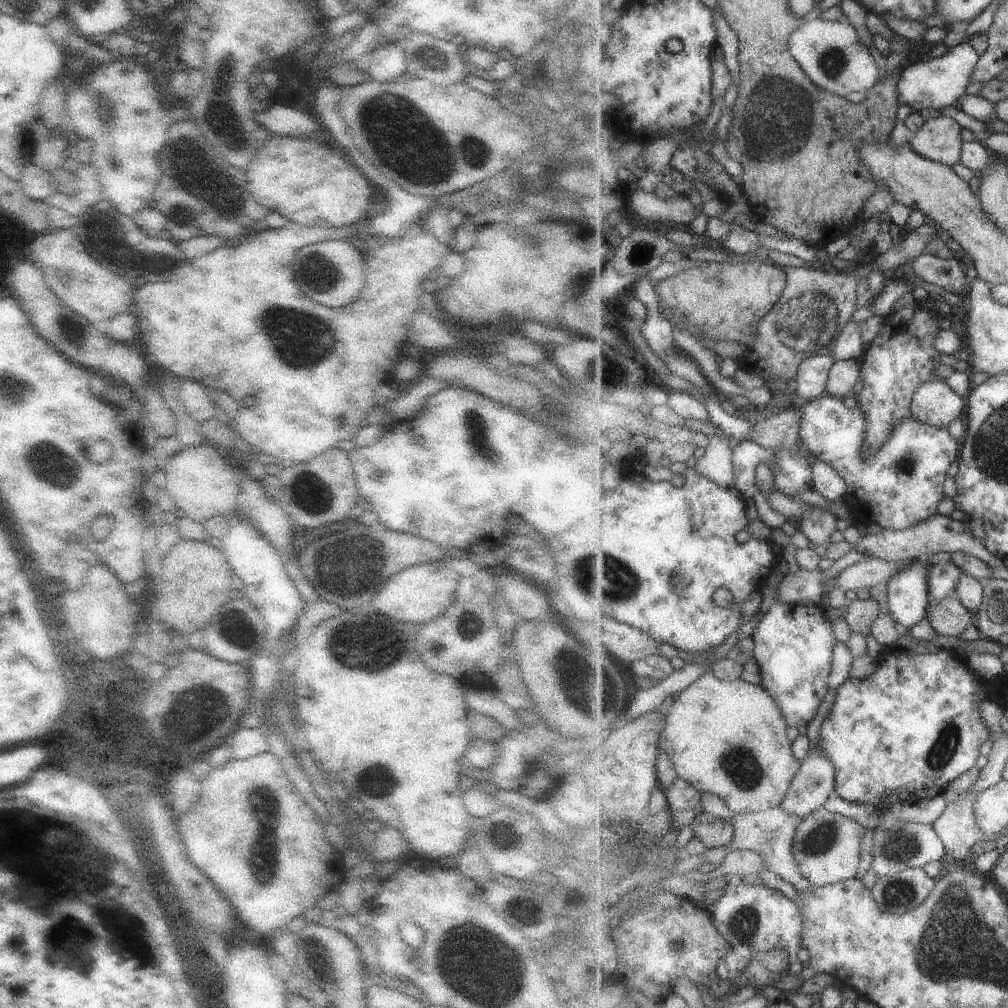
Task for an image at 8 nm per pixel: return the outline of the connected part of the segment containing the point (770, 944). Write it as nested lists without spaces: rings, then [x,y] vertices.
[[[730,884],[725,886],[725,893],[719,901],[708,906],[715,918],[717,927],[734,945],[734,952],[719,968],[719,974],[727,981],[746,972],[752,958],[774,949],[784,949],[789,952],[789,974],[800,974],[806,966],[800,958],[800,948],[803,948],[804,919],[796,901],[790,900],[782,892],[765,885],[748,886],[748,884]]]

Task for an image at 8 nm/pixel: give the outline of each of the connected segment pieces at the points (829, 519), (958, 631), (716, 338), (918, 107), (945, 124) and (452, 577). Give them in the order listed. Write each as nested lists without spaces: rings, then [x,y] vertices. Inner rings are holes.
[[[814,505],[797,526],[806,534],[815,548],[824,545],[828,547],[832,534],[838,528],[838,517]]]
[[[950,595],[932,608],[931,604],[927,618],[939,634],[958,637],[972,624],[970,609],[957,596]]]
[[[770,260],[697,263],[699,265],[688,267],[655,285],[659,312],[670,318],[676,328],[680,328],[680,314],[684,314],[688,322],[698,328],[682,330],[698,336],[702,344],[736,340],[748,347],[755,345],[759,324],[778,306],[787,289],[789,276],[785,267]]]
[[[970,42],[957,45],[941,57],[927,62],[918,62],[903,70],[899,84],[899,101],[907,104],[913,113],[920,114],[924,109],[945,109],[956,105],[965,96],[974,71],[982,58],[978,49]]]
[[[940,114],[927,120],[911,137],[911,147],[918,154],[952,166],[963,153],[964,127],[954,117]]]
[[[446,560],[412,565],[389,578],[381,586],[379,593],[372,599],[372,606],[376,608],[376,612],[386,614],[388,618],[424,626],[434,614],[444,614],[448,610],[456,598],[459,581],[460,573]]]

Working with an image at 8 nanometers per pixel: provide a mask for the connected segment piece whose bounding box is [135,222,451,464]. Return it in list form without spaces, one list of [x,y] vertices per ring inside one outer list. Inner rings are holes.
[[[294,222],[279,228],[266,228],[258,233],[251,233],[252,238],[237,246],[226,246],[224,243],[212,252],[197,259],[182,259],[176,267],[171,279],[151,283],[147,281],[136,291],[135,301],[138,308],[137,313],[146,316],[149,324],[149,340],[146,342],[146,350],[152,352],[154,362],[181,376],[182,379],[194,379],[200,381],[208,388],[214,388],[218,392],[230,394],[238,404],[240,404],[240,416],[236,422],[236,433],[241,442],[266,459],[272,461],[288,460],[295,463],[311,461],[315,456],[322,454],[329,448],[336,447],[338,442],[343,440],[353,440],[353,436],[362,428],[364,420],[376,410],[374,405],[374,392],[382,382],[390,382],[390,376],[396,365],[405,357],[405,346],[410,339],[411,324],[416,312],[421,306],[420,296],[429,289],[431,280],[438,275],[438,270],[451,250],[441,243],[431,232],[428,232],[422,222],[412,223],[398,237],[387,239],[384,237],[373,237],[369,235],[365,238],[366,250],[362,254],[364,257],[365,285],[360,298],[344,308],[326,308],[318,302],[308,298],[298,286],[293,270],[293,260],[296,253],[305,246],[327,240],[349,240],[356,237],[354,226],[342,226],[342,228],[332,228],[326,226],[309,227],[298,225]],[[248,396],[258,396],[258,406],[248,408],[246,398]]]

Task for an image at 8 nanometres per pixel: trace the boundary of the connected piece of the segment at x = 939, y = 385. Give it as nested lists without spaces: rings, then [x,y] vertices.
[[[940,379],[922,385],[916,391],[912,404],[917,419],[948,428],[958,418],[965,419],[969,399],[967,396],[960,396],[945,380]]]

